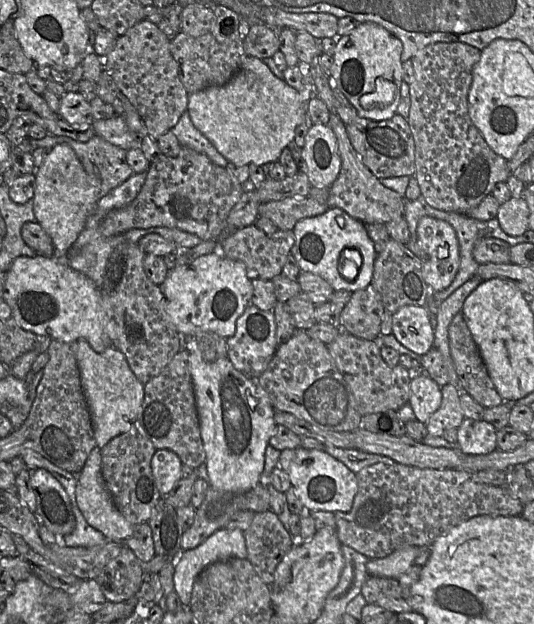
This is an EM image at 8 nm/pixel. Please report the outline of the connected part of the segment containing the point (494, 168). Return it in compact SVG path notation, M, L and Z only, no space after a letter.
M437 42L419 51L411 61L413 79L410 88L410 109L407 122L415 143L415 174L421 195L431 207L447 212L467 214L489 194L499 182L511 176L508 161L496 154L469 117L468 93L472 72L481 50L461 42Z

